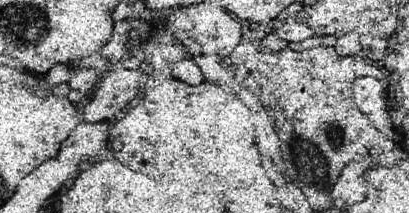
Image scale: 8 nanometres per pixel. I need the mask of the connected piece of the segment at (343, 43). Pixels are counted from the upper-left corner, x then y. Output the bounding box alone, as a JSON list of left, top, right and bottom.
[335,33,361,55]

